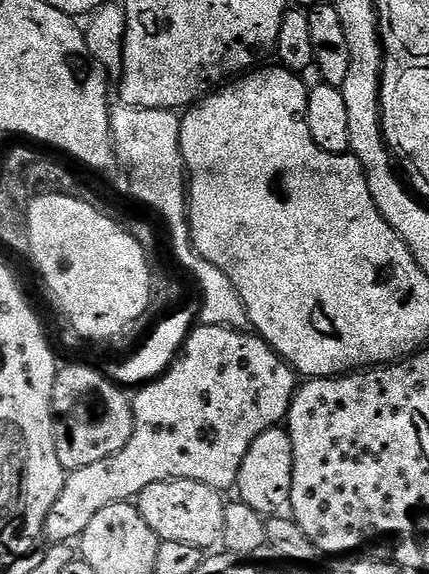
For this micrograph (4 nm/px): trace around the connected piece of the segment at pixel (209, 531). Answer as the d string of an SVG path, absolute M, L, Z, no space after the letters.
M191 479L156 481L145 487L136 496L136 506L140 515L144 517L144 521L148 521L148 529L152 529L152 533L156 533L161 541L188 541L190 545L209 549L214 542L217 544L221 540L226 503L223 492L218 491L215 487L209 487L200 481L192 481Z

